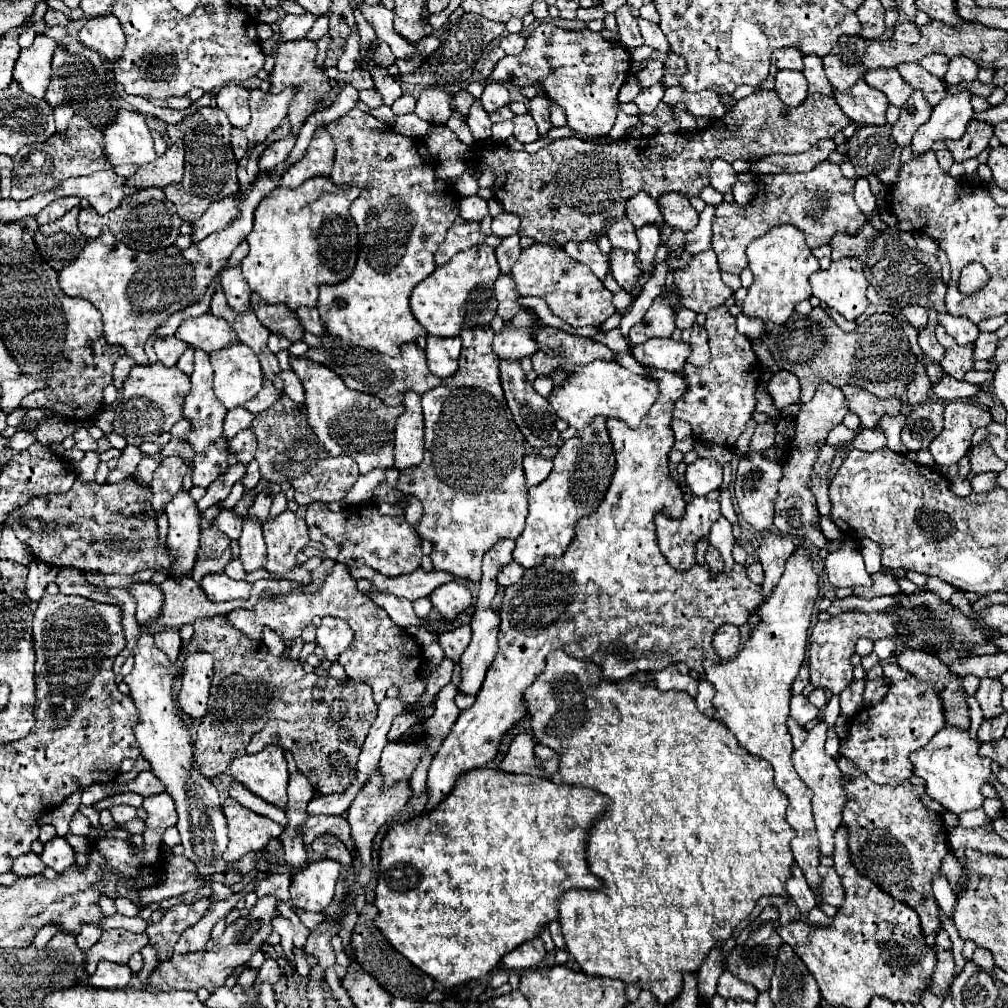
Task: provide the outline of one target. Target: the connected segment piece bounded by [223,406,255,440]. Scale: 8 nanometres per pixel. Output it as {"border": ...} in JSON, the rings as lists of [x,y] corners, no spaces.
{"border":[[[243,406],[241,408],[231,408],[225,416],[225,438],[231,440],[235,434],[239,434],[239,430],[247,430],[253,422],[253,414],[249,410],[245,410]]]}

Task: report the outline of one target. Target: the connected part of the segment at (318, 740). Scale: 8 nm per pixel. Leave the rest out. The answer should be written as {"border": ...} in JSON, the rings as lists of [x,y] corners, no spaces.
{"border":[[[321,676],[313,690],[311,714],[299,718],[299,722],[271,720],[263,732],[253,736],[247,752],[255,754],[267,744],[279,744],[293,754],[297,768],[309,778],[319,794],[343,794],[347,784],[355,780],[355,762],[375,718],[377,704],[367,684],[349,678],[335,680],[331,676]]]}

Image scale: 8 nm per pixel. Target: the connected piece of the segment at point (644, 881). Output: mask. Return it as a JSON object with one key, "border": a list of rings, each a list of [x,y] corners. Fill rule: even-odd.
{"border":[[[555,650],[555,654],[547,656],[547,666],[543,674],[535,678],[533,686],[525,690],[523,698],[529,710],[533,740],[537,744],[549,746],[559,754],[561,780],[571,786],[581,784],[593,788],[595,792],[601,792],[609,798],[605,814],[593,822],[587,838],[587,864],[589,870],[603,882],[603,886],[599,890],[567,890],[559,900],[559,924],[565,936],[567,950],[575,956],[575,960],[587,974],[617,978],[625,984],[641,982],[645,990],[651,990],[663,1004],[669,1004],[681,992],[683,974],[697,972],[709,950],[733,934],[733,928],[753,912],[761,896],[785,894],[785,882],[791,876],[791,866],[795,862],[789,846],[795,830],[787,824],[787,796],[773,784],[773,770],[767,760],[747,754],[747,750],[739,746],[737,738],[731,734],[731,730],[727,730],[727,726],[723,726],[723,722],[707,718],[697,710],[695,700],[687,692],[663,692],[657,690],[657,686],[653,684],[641,686],[639,676],[641,672],[617,682],[607,680],[603,678],[595,662],[569,658],[569,654],[563,654],[563,650]]]}

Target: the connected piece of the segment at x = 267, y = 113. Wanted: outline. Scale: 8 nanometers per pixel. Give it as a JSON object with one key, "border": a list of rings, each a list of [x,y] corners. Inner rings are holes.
{"border":[[[251,90],[251,122],[245,128],[249,138],[249,148],[261,144],[287,116],[289,102],[295,96],[295,90],[285,90],[281,94],[263,94],[261,90]]]}

